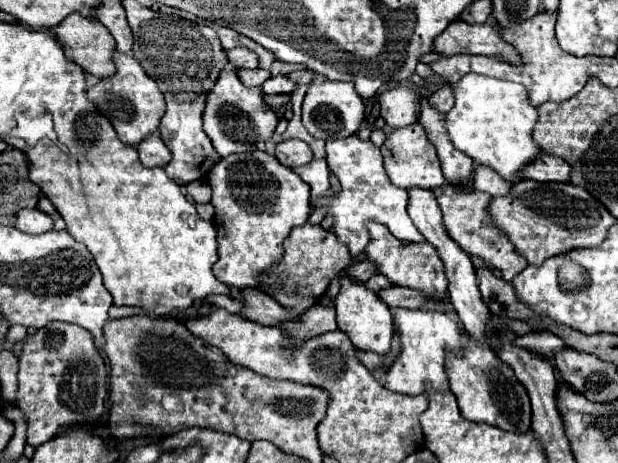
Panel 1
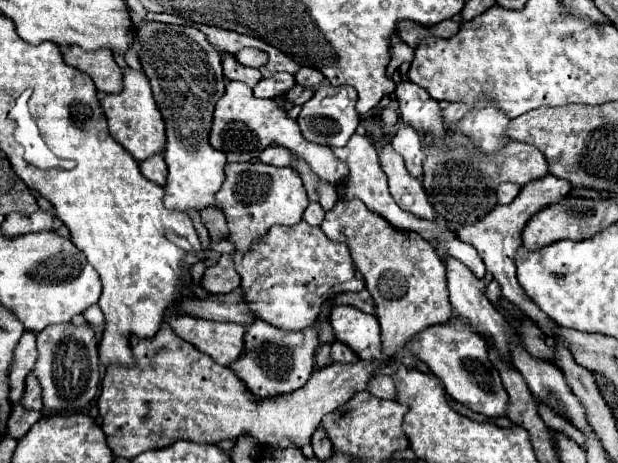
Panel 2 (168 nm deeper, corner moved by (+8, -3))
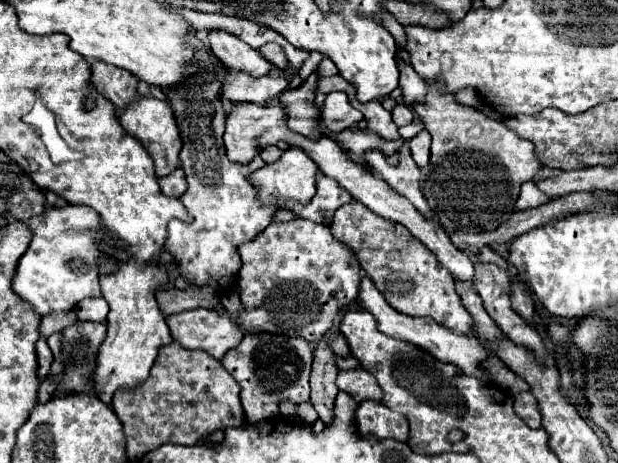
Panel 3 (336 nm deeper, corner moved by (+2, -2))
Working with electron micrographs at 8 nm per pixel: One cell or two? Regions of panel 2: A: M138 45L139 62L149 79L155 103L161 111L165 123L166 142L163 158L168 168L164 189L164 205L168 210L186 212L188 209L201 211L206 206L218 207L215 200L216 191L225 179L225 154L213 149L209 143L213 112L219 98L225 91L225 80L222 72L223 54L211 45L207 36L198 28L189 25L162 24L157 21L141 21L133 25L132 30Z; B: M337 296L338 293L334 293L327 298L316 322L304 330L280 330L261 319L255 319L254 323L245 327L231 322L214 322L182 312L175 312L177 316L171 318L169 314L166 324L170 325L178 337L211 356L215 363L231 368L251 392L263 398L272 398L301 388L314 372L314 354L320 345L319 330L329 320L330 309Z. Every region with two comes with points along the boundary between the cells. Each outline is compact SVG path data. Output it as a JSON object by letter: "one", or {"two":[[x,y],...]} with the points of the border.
{"A":"one","B":{"two":[[246,327],[244,351],[227,366]]}}

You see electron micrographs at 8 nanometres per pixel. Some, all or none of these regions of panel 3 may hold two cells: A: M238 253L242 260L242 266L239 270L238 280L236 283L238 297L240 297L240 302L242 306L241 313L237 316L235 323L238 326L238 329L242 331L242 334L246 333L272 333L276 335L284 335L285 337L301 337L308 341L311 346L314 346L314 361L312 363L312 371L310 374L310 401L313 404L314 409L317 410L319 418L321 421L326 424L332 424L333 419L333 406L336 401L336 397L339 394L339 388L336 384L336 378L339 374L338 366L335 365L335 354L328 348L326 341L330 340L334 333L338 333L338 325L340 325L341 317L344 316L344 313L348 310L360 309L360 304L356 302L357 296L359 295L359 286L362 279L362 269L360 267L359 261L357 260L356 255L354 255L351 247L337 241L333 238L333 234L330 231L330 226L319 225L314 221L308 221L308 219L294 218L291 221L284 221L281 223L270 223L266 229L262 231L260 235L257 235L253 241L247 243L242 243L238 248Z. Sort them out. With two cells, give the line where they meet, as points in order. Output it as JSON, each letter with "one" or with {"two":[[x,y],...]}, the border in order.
{"A":{"two":[[355,302],[351,301],[336,313],[330,329],[315,346]]}}

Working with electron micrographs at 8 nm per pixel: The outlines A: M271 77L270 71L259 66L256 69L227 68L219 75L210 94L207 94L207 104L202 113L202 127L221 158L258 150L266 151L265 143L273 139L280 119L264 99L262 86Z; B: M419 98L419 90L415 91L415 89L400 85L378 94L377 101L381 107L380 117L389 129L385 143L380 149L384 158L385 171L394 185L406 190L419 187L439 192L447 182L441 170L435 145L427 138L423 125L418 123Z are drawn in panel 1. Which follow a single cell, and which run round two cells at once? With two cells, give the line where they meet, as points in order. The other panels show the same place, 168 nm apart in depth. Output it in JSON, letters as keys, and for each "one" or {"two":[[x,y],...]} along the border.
{"A":{"two":[[236,70],[238,78],[246,86],[261,86]]},"B":{"two":[[417,122],[403,126],[389,129]]}}

